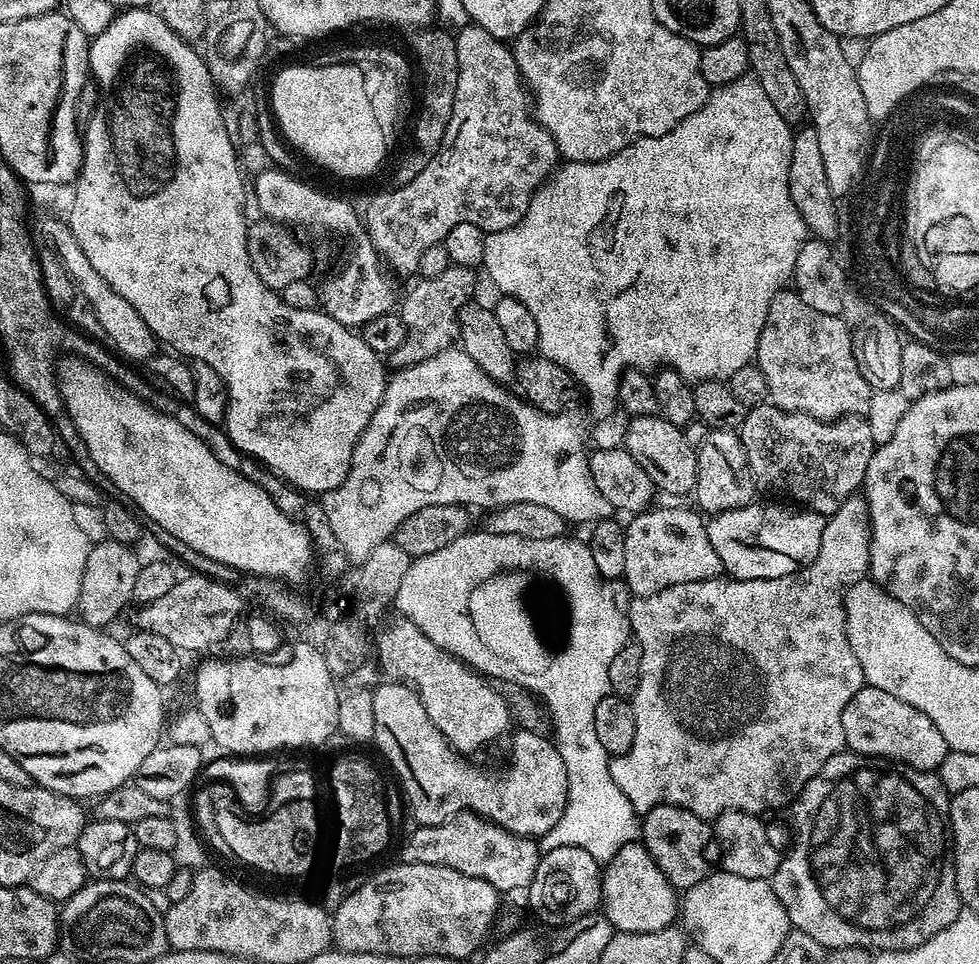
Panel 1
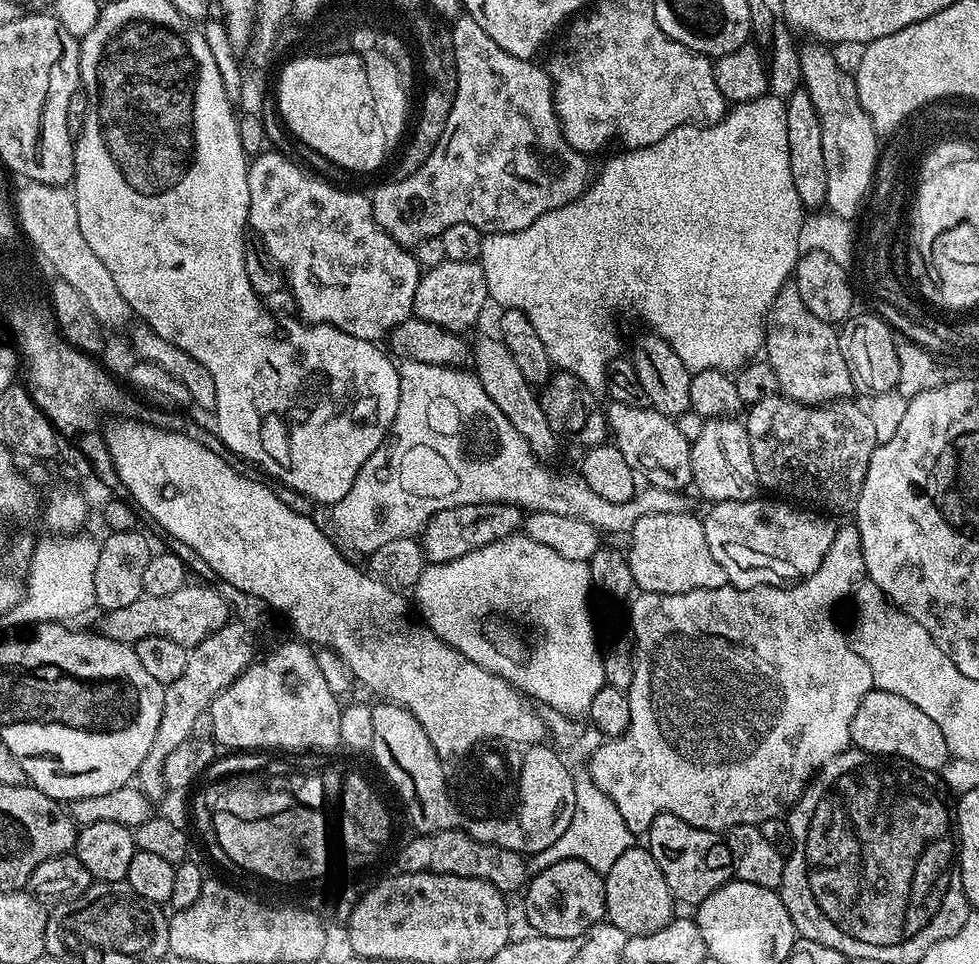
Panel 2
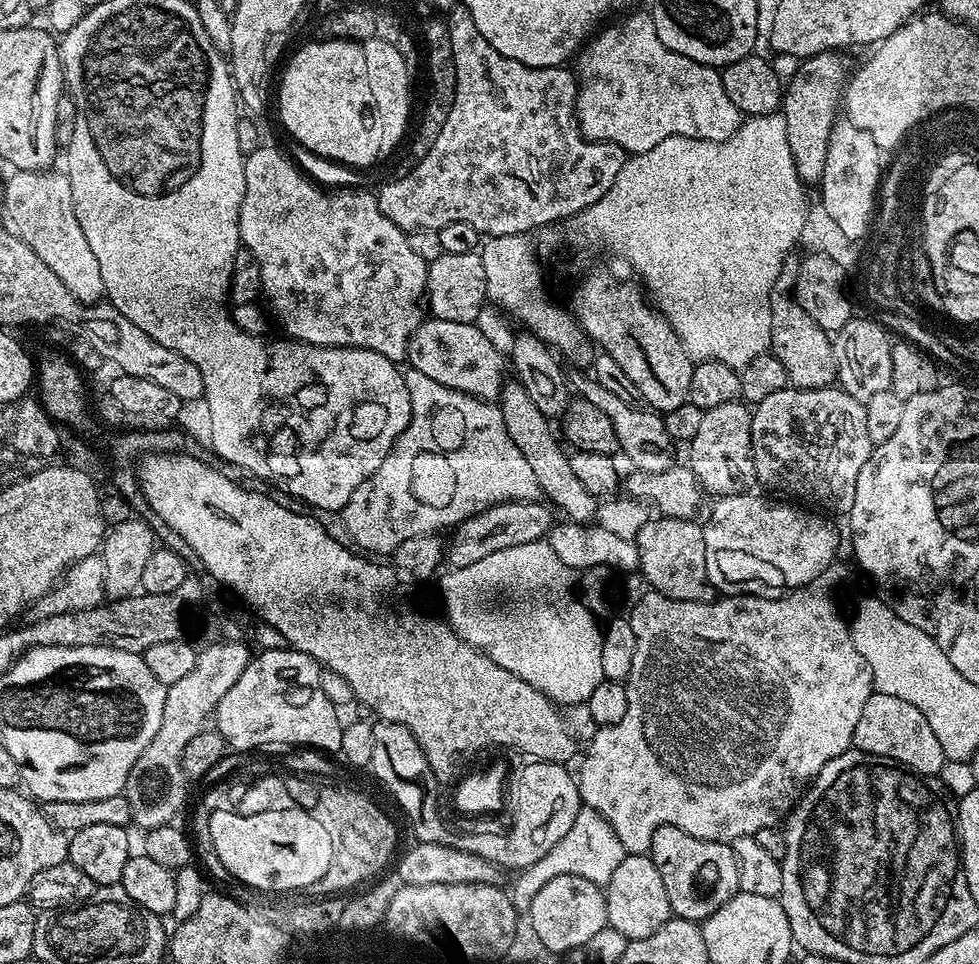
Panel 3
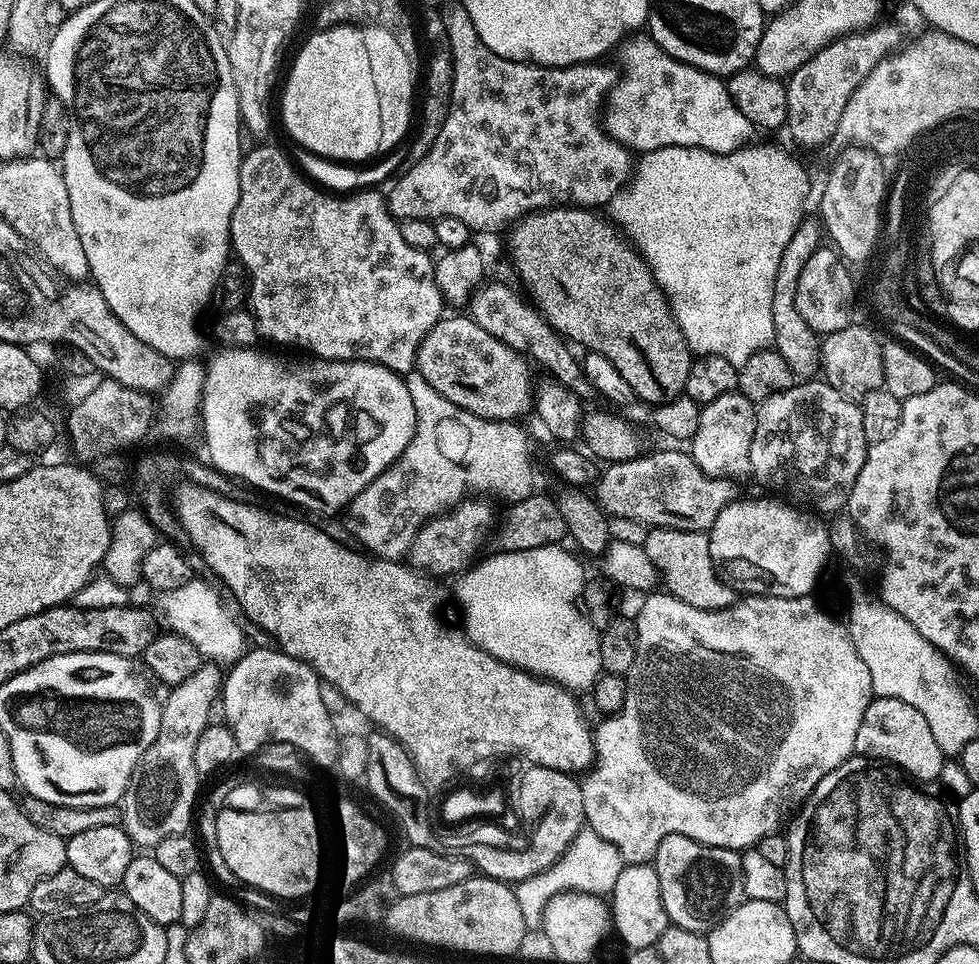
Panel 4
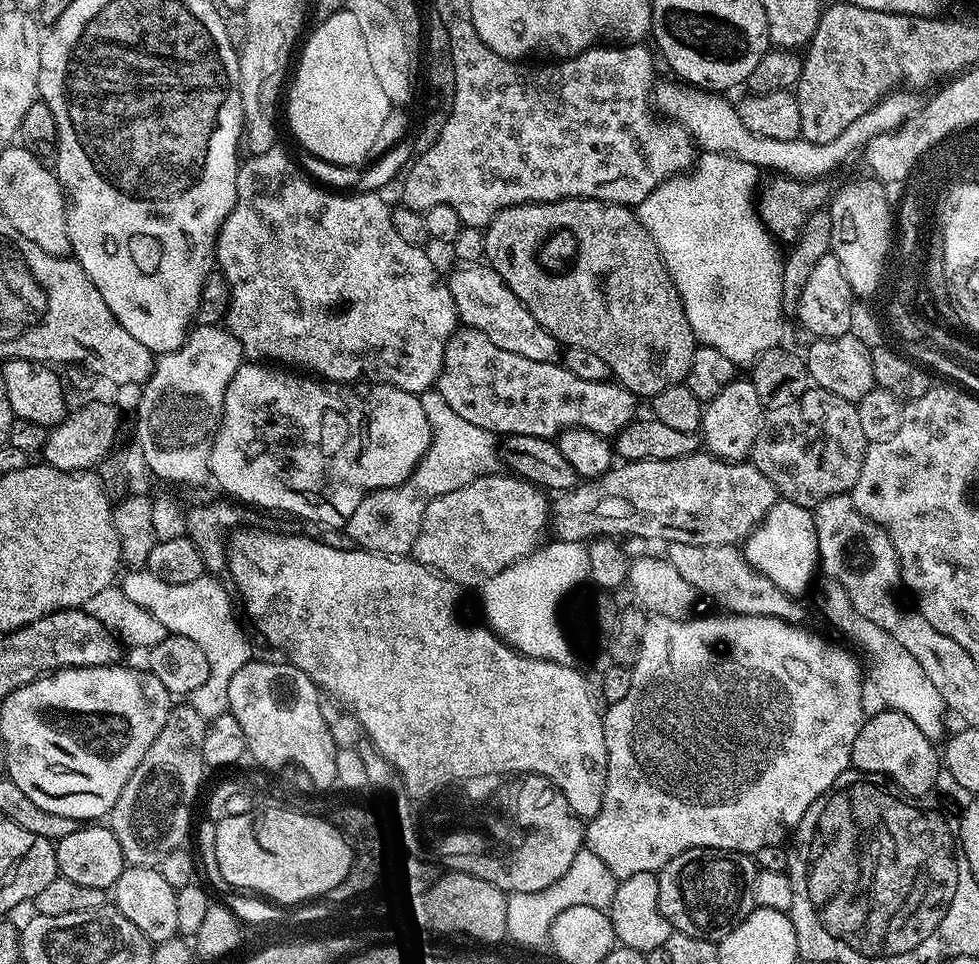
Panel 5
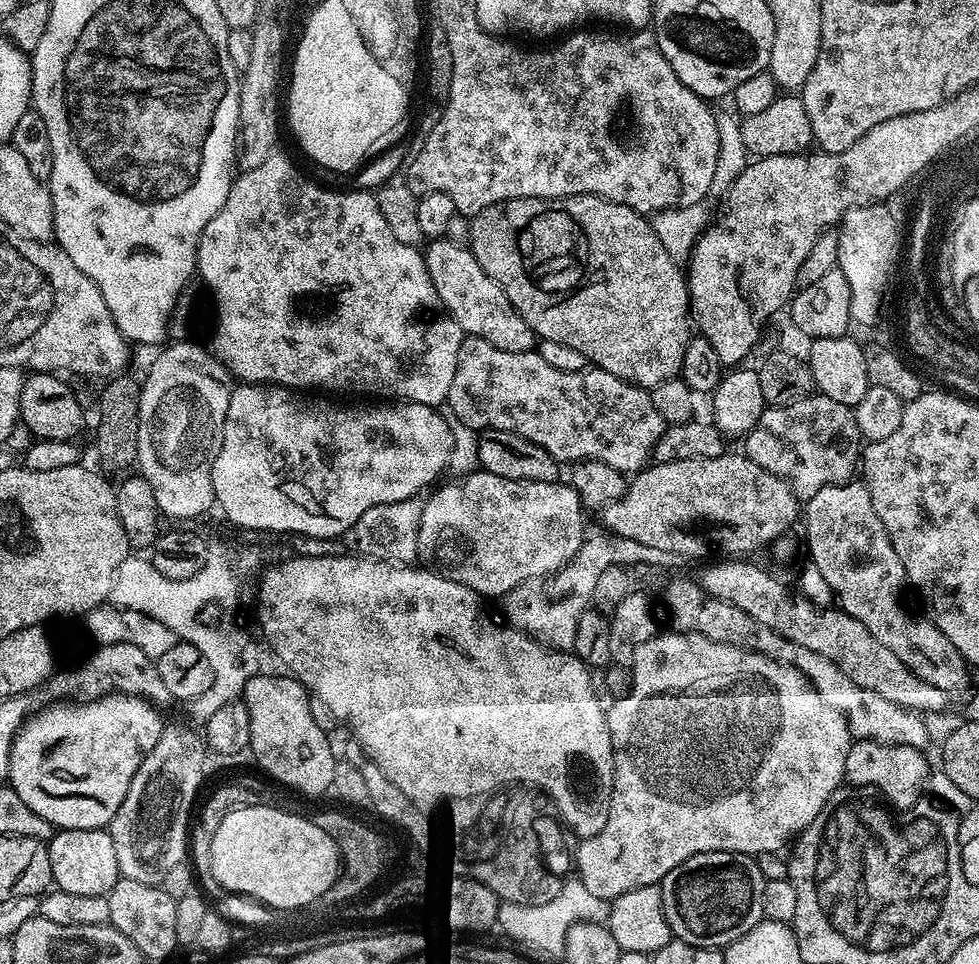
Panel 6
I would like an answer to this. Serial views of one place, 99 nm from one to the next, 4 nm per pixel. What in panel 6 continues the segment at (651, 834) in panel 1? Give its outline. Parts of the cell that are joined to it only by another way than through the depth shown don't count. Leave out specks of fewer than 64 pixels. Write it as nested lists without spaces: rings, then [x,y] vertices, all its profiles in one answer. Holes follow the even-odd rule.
[[[741,852],[694,854],[658,885],[673,937],[703,948],[727,948],[764,919],[764,881],[754,856]]]

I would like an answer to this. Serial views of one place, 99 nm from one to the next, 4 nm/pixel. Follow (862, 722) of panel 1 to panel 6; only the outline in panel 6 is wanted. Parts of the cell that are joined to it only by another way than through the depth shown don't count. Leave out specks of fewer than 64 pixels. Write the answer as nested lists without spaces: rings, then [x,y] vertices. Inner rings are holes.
[[[856,740],[855,743],[853,743],[852,748],[846,754],[846,770],[844,771],[844,779],[849,785],[852,783],[856,788],[877,788],[877,790],[880,791],[881,794],[884,795],[885,798],[888,799],[889,802],[892,803],[896,808],[912,808],[916,803],[919,802],[920,795],[925,795],[926,792],[930,765],[928,765],[928,760],[926,757],[924,757],[924,755],[925,753],[919,748],[902,746],[901,744],[883,744],[882,742],[878,742],[877,740]]]

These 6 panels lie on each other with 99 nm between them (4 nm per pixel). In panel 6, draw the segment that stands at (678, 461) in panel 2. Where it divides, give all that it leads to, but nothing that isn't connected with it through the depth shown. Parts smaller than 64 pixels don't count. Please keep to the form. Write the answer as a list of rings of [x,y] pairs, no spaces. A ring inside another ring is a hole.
[[[436,238],[423,249],[423,253],[430,282],[434,282],[440,303],[456,319],[465,334],[480,336],[486,342],[498,346],[498,350],[530,352],[537,347],[536,332],[530,330],[518,310],[514,310],[502,286],[498,286],[498,282],[494,282],[494,278],[490,278],[482,266],[478,266],[471,248],[455,244],[447,238]]]

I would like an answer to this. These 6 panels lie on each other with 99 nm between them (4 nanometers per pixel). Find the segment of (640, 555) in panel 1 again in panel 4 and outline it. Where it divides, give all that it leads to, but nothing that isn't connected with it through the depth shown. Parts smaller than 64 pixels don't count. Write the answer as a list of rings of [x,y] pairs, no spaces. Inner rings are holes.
[[[652,528],[643,546],[646,554],[650,554],[650,558],[660,569],[660,575],[666,584],[668,580],[667,591],[682,602],[702,610],[728,608],[736,603],[737,589],[722,579],[721,573],[712,561],[710,542],[705,533],[673,528]]]

